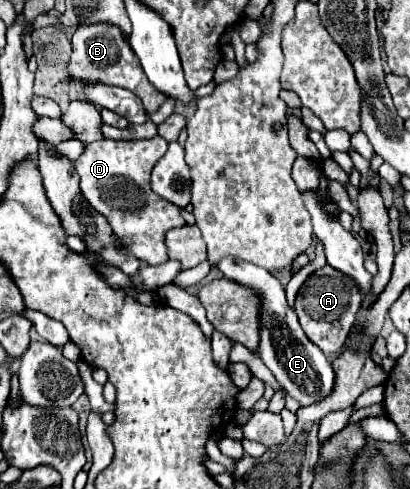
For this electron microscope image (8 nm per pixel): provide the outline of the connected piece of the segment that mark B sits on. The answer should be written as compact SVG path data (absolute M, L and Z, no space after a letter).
M81 24L73 34L73 54L67 64L67 74L71 82L85 84L85 82L103 82L107 86L119 86L131 90L135 96L143 100L143 106L147 114L153 114L159 110L159 106L165 102L165 96L155 90L155 86L143 76L143 70L139 68L139 58L135 52L131 52L131 46L127 44L125 36L119 32L117 26L111 24Z

